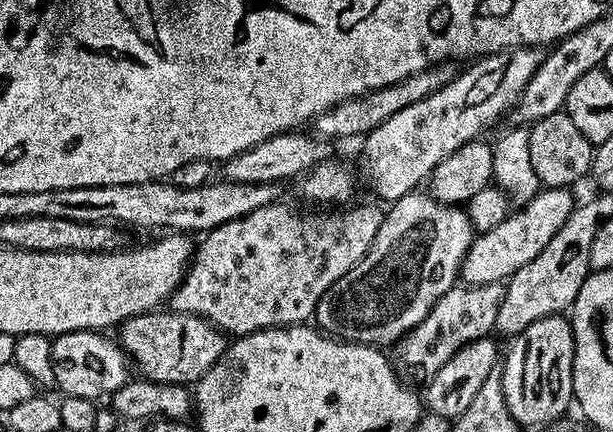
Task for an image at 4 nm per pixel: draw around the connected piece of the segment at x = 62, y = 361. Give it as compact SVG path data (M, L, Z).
M77 330L63 332L51 341L53 350L53 378L55 388L64 397L89 399L94 402L109 398L121 386L125 386L132 379L133 368L129 357L119 345L118 339L109 337L99 330Z

